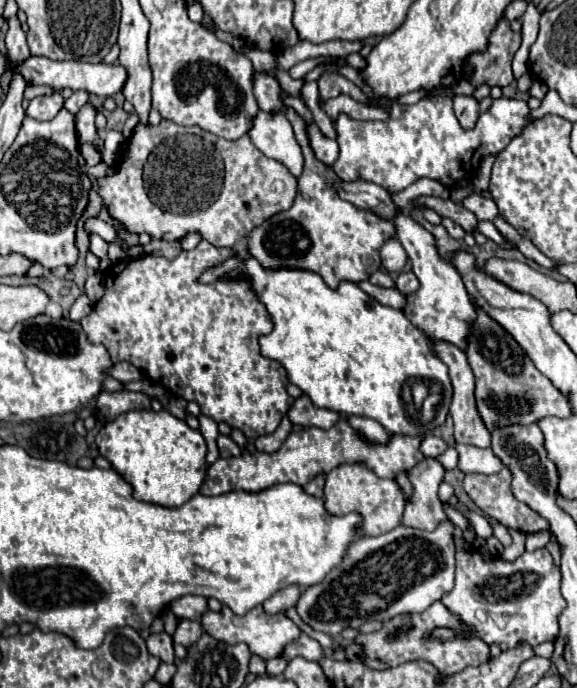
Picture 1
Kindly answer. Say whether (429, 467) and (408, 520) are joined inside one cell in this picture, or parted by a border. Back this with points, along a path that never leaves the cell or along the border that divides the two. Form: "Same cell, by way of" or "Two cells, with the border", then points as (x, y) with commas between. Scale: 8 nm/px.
Same cell, by way of (426, 494)

